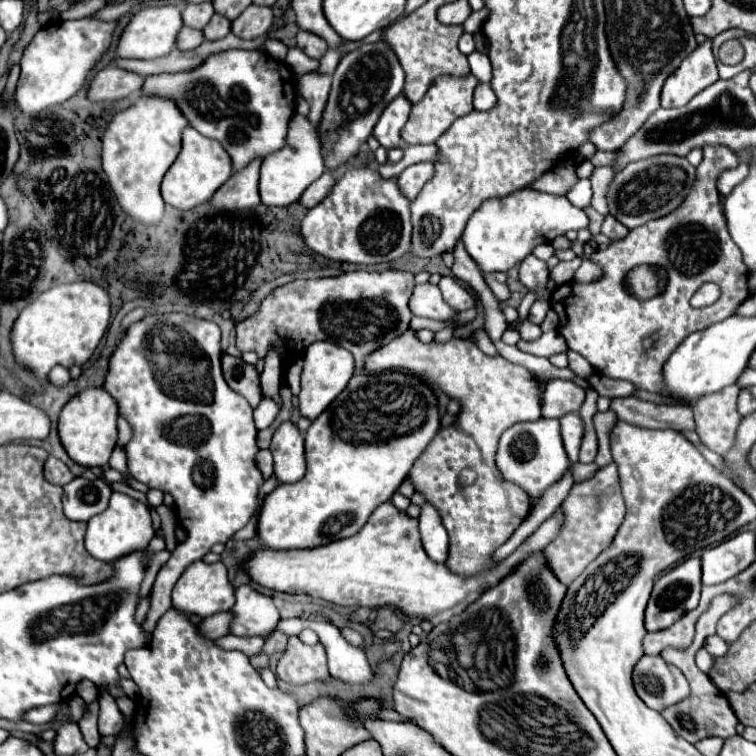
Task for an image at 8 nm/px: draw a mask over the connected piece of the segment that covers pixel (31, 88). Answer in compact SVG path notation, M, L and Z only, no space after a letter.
M92 17L76 21L58 21L42 27L26 45L22 55L22 73L16 89L16 105L22 115L38 117L40 113L68 101L88 81L92 67L100 61L110 45L114 23Z

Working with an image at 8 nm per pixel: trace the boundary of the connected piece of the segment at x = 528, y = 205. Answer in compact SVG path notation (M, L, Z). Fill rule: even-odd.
M518 189L506 197L486 199L474 217L468 219L462 241L468 255L482 271L508 271L540 243L552 243L556 237L570 229L588 227L588 217L582 209L574 207L566 197L542 193L536 189Z

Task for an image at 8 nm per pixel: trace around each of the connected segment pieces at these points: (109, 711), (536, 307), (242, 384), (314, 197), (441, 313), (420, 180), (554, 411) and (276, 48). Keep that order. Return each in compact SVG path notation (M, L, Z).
M100 693L98 695L98 703L100 703L100 717L98 717L98 733L102 737L108 735L116 735L122 729L122 713L116 705L116 701L108 695L108 693Z
M542 299L542 301L535 301L534 305L530 307L530 313L528 313L528 319L532 323L540 325L546 317L548 310L551 308L549 300Z
M224 353L222 371L224 371L224 379L230 385L230 389L234 389L242 397L246 397L246 401L252 407L256 407L260 403L262 389L260 389L260 373L258 373L256 365L248 365L240 357L232 357L232 355Z
M324 173L320 179L316 179L304 193L302 193L302 197L300 197L300 205L304 205L304 207L308 207L308 209L312 209L314 205L318 205L328 193L330 193L330 189L332 189L332 185L336 183L336 179L330 175L330 173Z
M434 283L414 287L414 293L410 297L410 311L418 317L428 317L436 321L450 321L456 315L454 309L442 299L442 293Z
M422 161L422 163L406 167L398 177L400 191L408 199L414 199L418 195L418 191L424 187L424 183L432 177L432 173L434 173L434 165L430 161Z
M550 379L546 383L542 415L558 419L566 413L578 411L580 405L584 403L584 395L586 395L586 391L582 387L578 387L574 381Z
M268 37L268 39L264 41L264 49L266 49L266 53L274 60L283 62L289 48L283 44L282 41Z

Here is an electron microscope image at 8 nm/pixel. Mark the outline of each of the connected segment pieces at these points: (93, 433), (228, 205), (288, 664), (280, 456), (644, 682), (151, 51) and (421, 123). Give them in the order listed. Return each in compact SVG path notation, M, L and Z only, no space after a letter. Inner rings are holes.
M92 387L74 395L64 405L58 419L58 435L70 459L82 467L98 467L98 465L104 467L112 455L112 449L116 447L118 439L116 419L118 419L118 405L104 389Z
M254 159L248 167L234 173L210 199L214 207L222 207L222 211L242 211L250 207L258 207L258 171L262 159Z
M290 637L276 667L278 679L288 685L306 685L330 677L324 647L308 647L298 637Z
M284 421L276 429L270 451L274 455L274 473L280 483L294 483L304 477L304 435L292 421Z
M644 655L636 663L634 689L638 697L654 711L662 711L690 695L688 681L678 679L674 667L666 663L660 655L658 657Z
M170 4L144 6L124 27L120 41L118 41L118 47L116 47L116 53L118 53L118 57L124 57L124 59L156 59L156 57L162 57L162 55L170 53L170 49L174 47L176 35L178 35L182 25L181 12L178 11L178 7Z
M468 75L464 79L458 77L438 77L438 83L434 83L428 93L424 95L424 99L420 103L416 103L412 107L410 119L402 129L402 139L410 145L424 145L424 143L434 143L458 117L468 115L474 107L472 107L472 93L474 87L478 85L478 81L474 79L474 75Z

